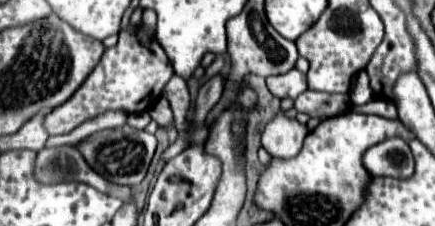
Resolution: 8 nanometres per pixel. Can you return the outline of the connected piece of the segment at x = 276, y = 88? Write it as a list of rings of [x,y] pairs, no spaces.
[[[293,68],[291,72],[281,74],[281,76],[269,76],[269,78],[267,78],[267,88],[269,88],[271,94],[275,94],[279,100],[283,100],[283,98],[295,100],[301,92],[307,90],[305,74],[301,74],[297,68]]]

